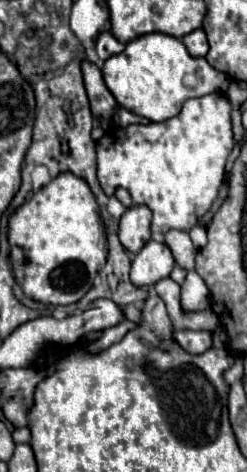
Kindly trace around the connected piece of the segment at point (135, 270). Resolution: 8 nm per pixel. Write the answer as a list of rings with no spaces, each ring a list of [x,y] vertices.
[[[150,240],[146,246],[136,254],[132,262],[130,280],[134,286],[152,286],[162,278],[168,278],[174,268],[172,250],[164,242]]]

